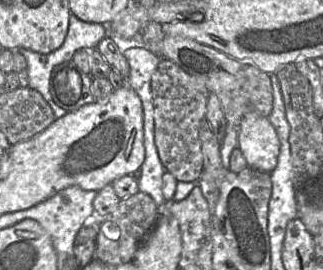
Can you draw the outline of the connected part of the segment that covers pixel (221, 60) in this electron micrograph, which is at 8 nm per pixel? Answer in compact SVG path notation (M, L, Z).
M165 35L161 43L161 57L167 58L184 71L200 80L209 93L214 93L221 104L227 124L238 128L244 115L250 112L268 117L273 107L273 94L270 76L251 61L239 61L211 46L201 44L193 39L181 36Z

